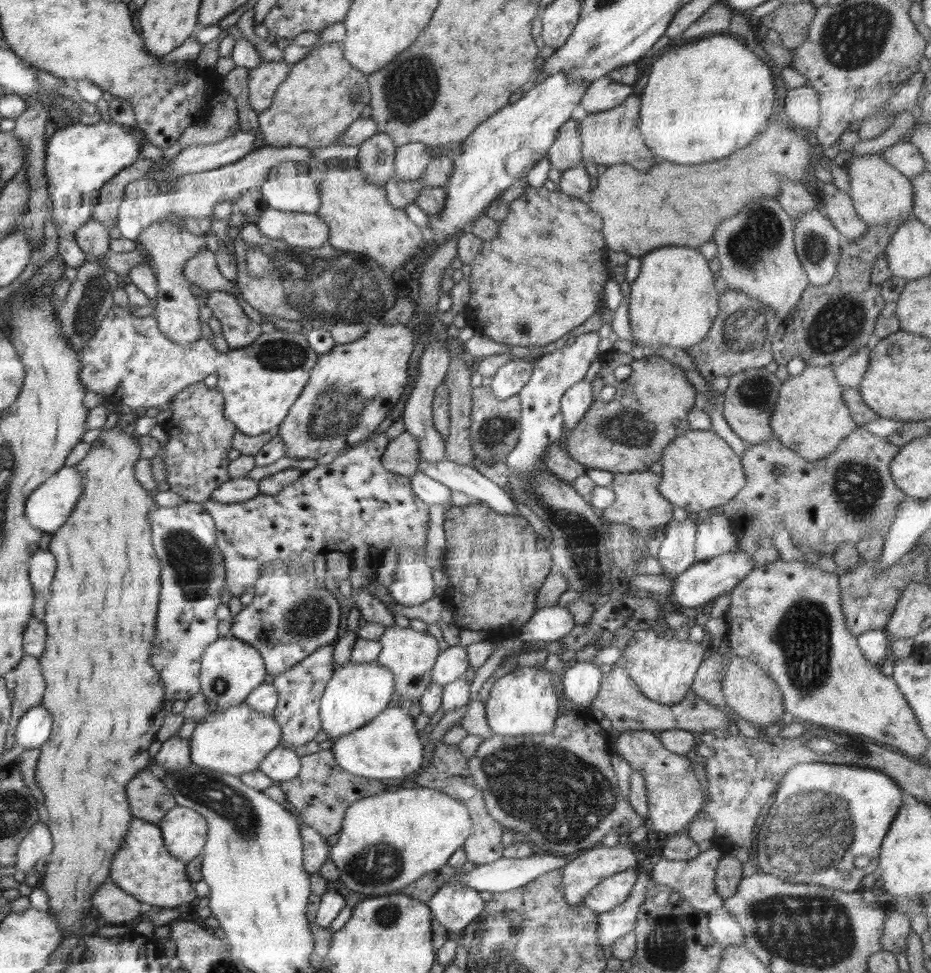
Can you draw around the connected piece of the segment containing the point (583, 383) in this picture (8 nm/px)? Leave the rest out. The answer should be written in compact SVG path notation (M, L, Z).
M584 379L569 387L560 400L560 413L562 413L566 430L578 425L579 420L594 404L591 382Z

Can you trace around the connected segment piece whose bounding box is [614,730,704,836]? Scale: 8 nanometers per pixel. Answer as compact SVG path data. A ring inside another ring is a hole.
M639 730L618 733L614 745L614 750L631 764L631 770L640 771L645 776L649 828L663 836L674 835L684 831L702 813L704 792L698 778L694 775L694 768L700 760L690 760L686 755L670 752L665 746L662 746L657 733L653 731Z

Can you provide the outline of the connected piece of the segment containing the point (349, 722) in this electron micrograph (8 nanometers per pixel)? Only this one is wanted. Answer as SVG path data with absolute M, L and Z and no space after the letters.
M346 663L335 669L319 702L319 719L322 730L330 740L335 741L376 718L390 704L390 696L395 691L392 671L376 663Z

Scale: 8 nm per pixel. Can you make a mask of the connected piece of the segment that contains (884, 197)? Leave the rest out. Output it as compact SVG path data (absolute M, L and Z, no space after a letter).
M874 155L850 156L848 176L849 195L858 216L868 225L880 225L884 221L913 221L914 189L911 179L895 169L884 157Z

